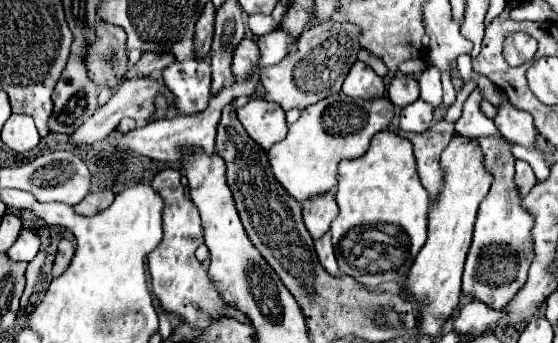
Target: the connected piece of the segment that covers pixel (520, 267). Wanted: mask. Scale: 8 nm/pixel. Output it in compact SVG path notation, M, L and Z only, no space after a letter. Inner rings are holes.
M495 136L479 138L477 142L485 156L483 160L485 170L493 176L493 184L477 212L473 242L463 270L463 296L467 300L485 302L493 310L503 310L527 282L527 270L535 256L531 238L535 222L533 216L521 204L519 190L513 182L515 176L515 156L511 154L513 142Z

